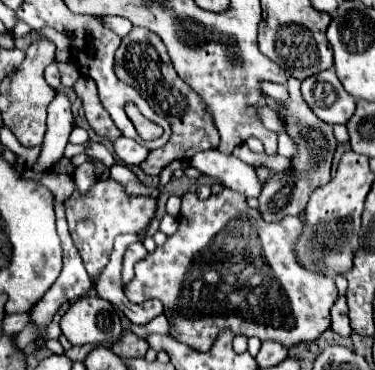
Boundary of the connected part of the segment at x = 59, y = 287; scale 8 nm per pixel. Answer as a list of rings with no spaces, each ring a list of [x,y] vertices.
[[[55,201],[55,211],[57,211],[57,219],[59,219],[57,233],[59,233],[61,249],[63,249],[63,269],[61,269],[57,281],[45,293],[45,297],[33,307],[33,323],[37,323],[39,327],[47,325],[65,301],[77,301],[79,297],[85,297],[89,293],[89,289],[93,287],[89,275],[85,273],[77,247],[71,241],[67,219],[65,219],[65,207]]]

